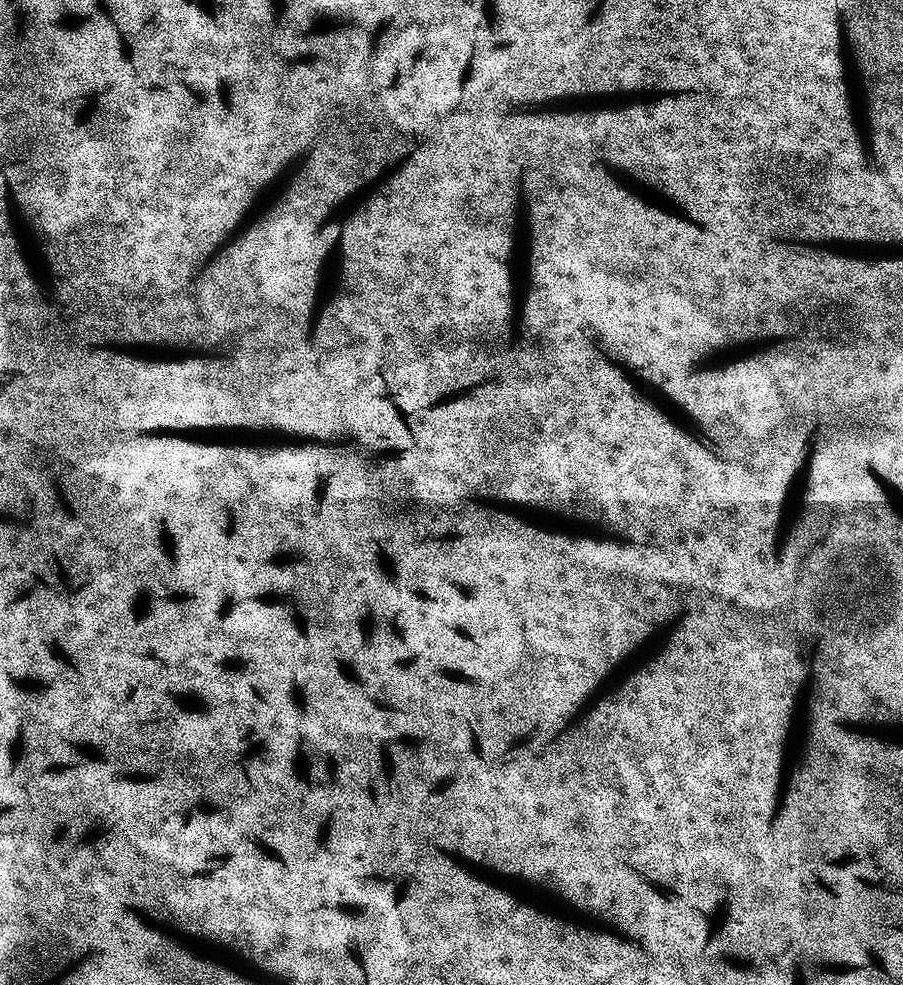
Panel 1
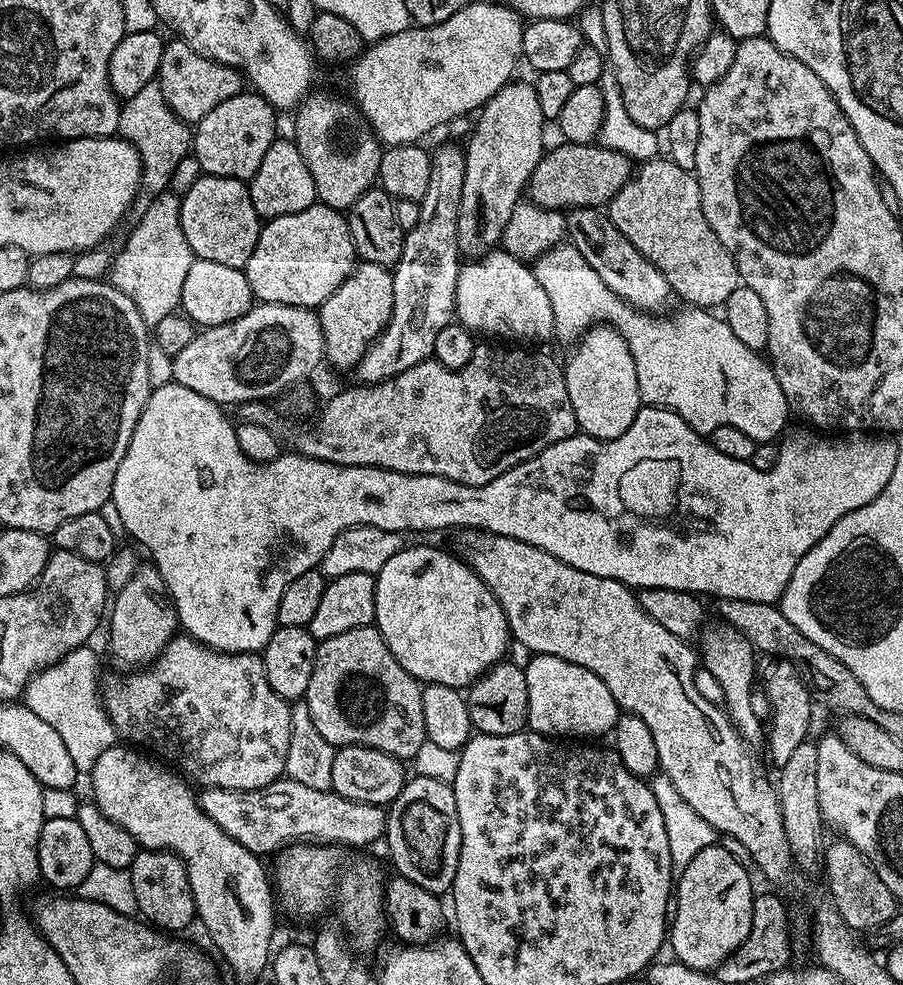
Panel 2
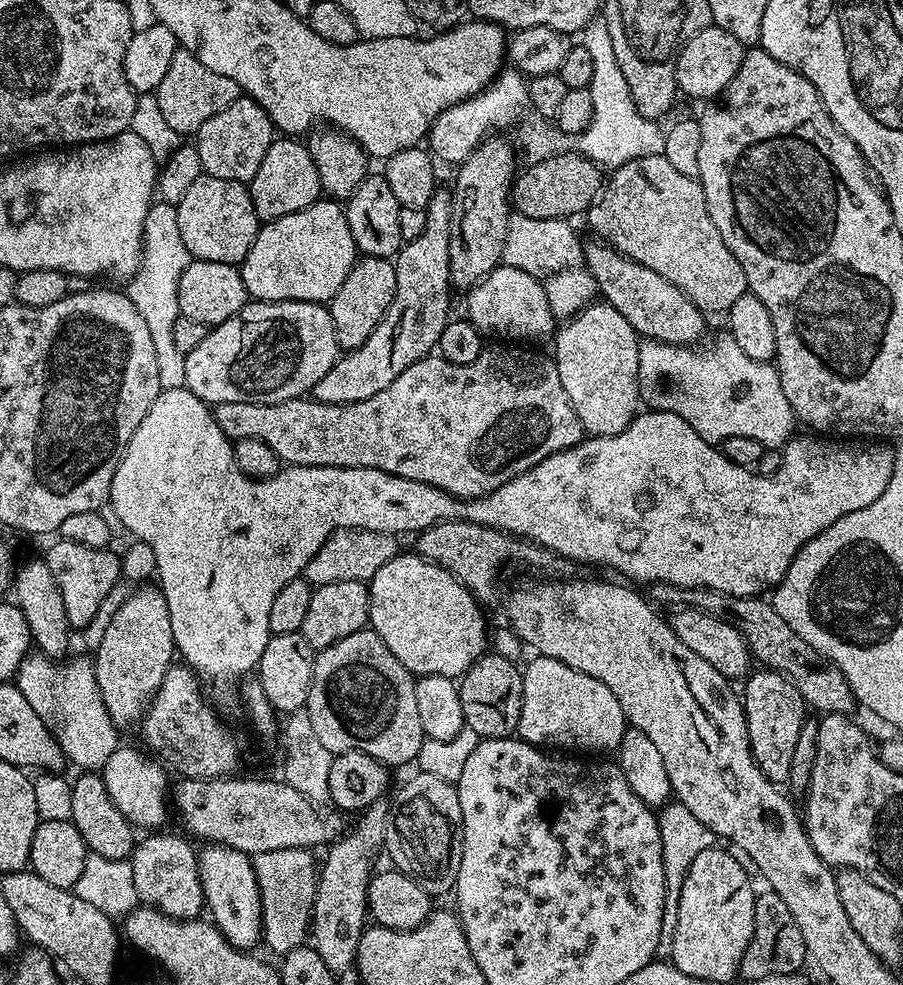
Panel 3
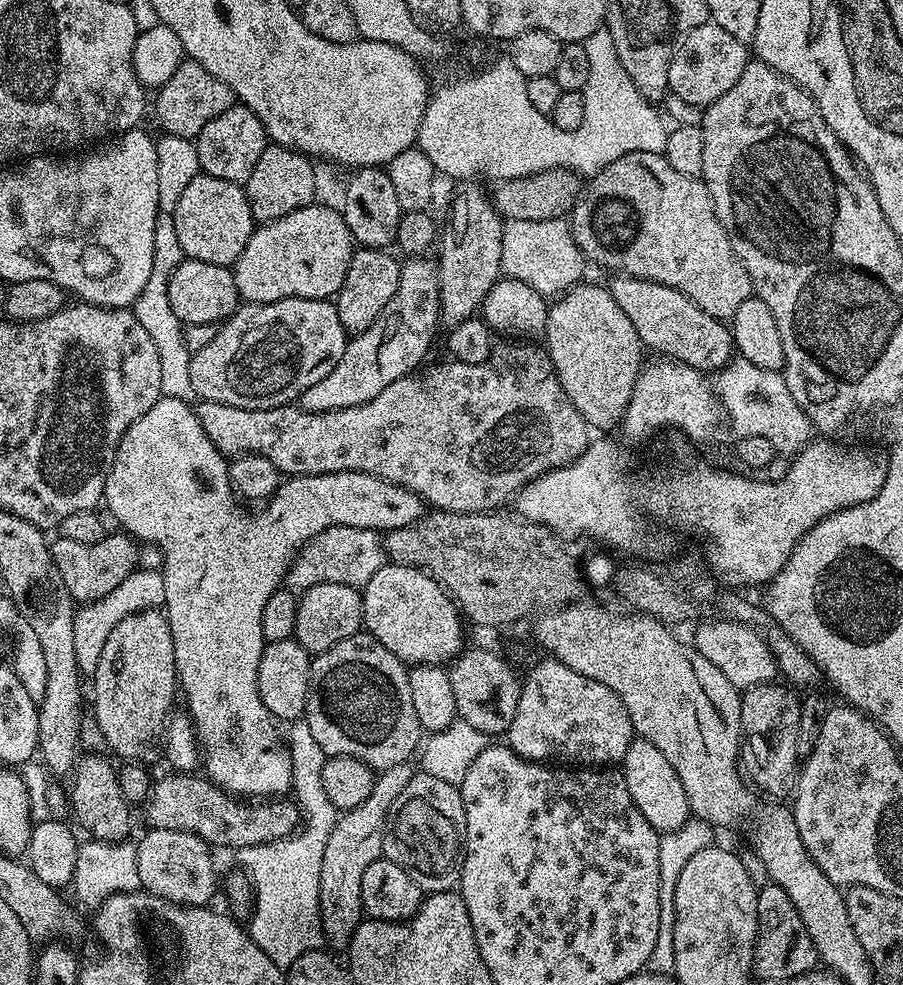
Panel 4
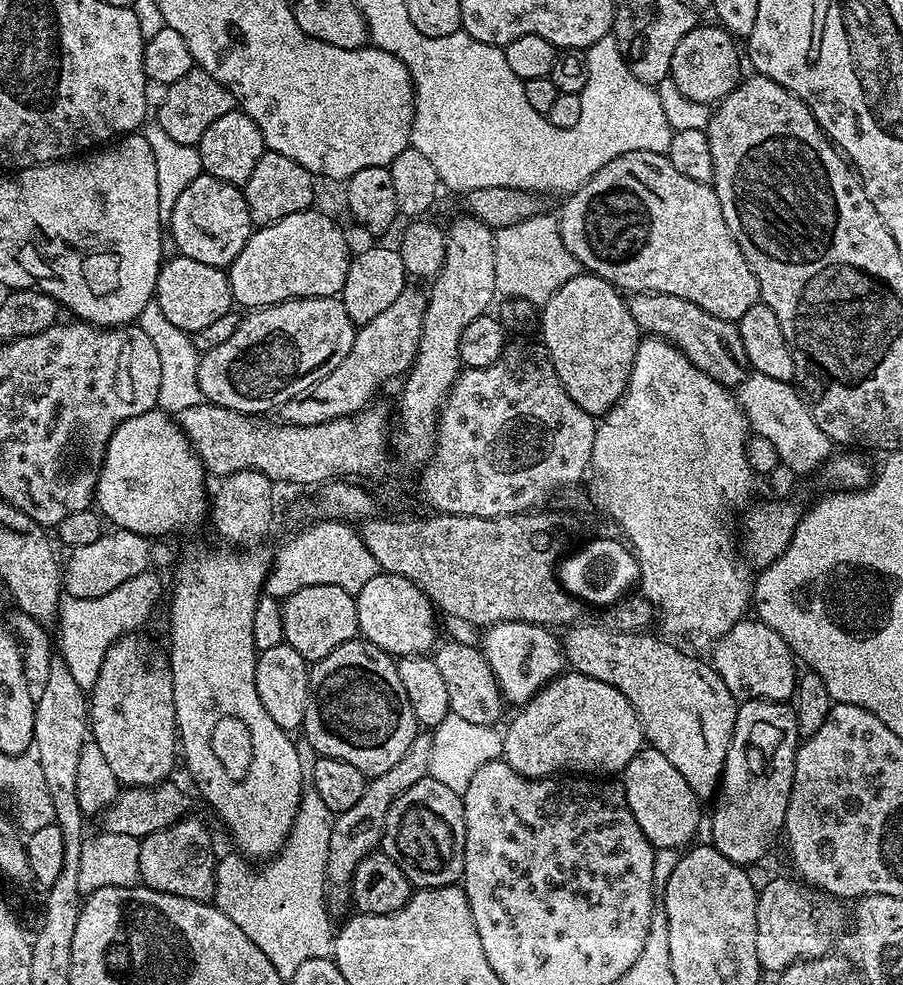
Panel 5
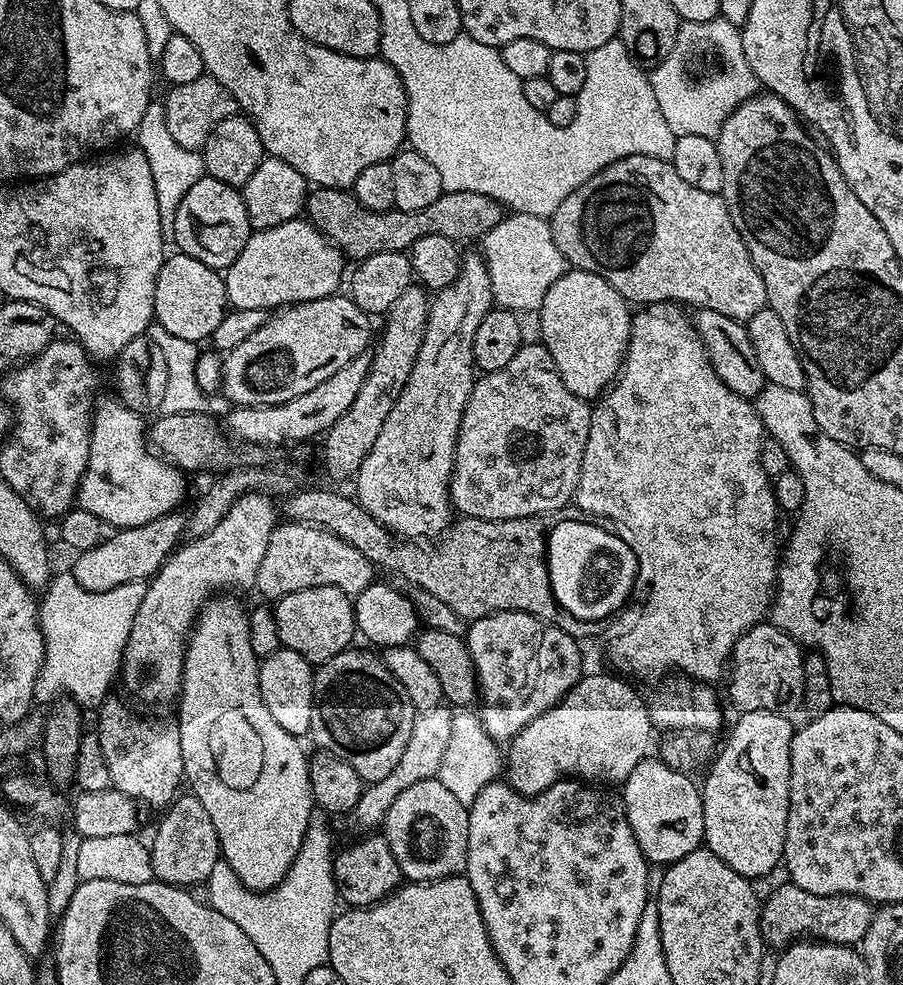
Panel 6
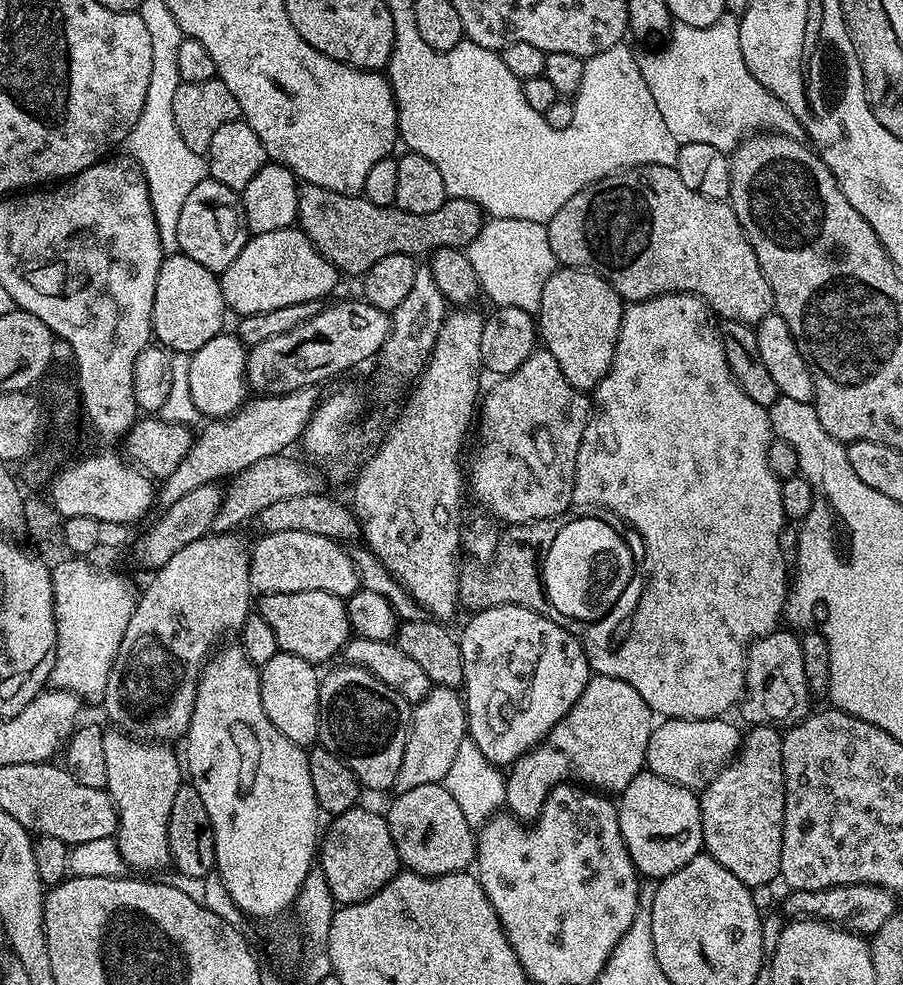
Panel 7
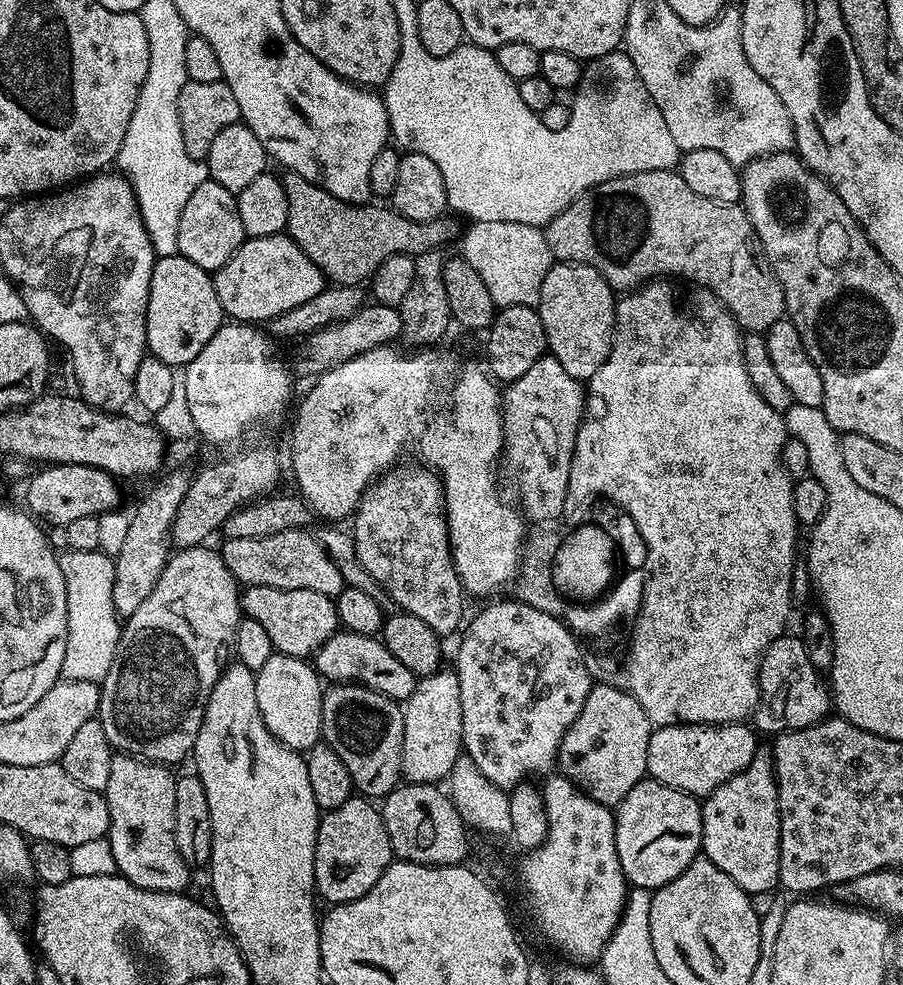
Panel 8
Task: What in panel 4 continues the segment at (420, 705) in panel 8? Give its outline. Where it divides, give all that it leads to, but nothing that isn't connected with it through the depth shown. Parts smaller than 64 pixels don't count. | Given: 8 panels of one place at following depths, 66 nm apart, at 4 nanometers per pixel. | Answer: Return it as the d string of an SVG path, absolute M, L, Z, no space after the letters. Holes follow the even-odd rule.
M411 763L399 764L383 769L376 776L374 790L370 790L370 798L358 806L347 809L337 819L330 839L326 842L326 851L322 853L322 878L320 879L320 921L324 931L324 939L330 945L347 949L352 941L354 930L365 919L362 906L362 878L370 862L384 856L384 827L390 814L390 806L394 806L394 798L410 786L417 769Z

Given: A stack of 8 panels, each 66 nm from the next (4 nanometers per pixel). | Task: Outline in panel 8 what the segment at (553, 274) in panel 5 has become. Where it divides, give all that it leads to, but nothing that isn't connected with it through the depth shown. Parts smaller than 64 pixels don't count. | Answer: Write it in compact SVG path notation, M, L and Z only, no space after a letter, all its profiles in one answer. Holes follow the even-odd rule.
M472 222L463 229L463 240L462 257L485 282L497 309L539 305L542 282L554 263L544 228L522 222Z

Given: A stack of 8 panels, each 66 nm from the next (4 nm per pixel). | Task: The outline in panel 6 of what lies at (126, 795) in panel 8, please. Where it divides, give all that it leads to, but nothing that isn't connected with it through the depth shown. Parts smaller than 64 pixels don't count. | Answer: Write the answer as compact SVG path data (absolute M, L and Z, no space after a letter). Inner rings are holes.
M105 699L98 709L100 721L94 728L102 742L102 755L110 770L112 787L126 794L137 805L167 809L176 799L184 780L180 725L168 720L139 720L120 700Z

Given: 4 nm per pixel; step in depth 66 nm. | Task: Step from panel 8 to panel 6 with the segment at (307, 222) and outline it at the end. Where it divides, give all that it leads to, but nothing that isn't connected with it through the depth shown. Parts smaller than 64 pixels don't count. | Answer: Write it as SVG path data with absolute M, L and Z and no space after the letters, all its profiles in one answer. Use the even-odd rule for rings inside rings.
M313 187L308 193L307 219L324 233L349 261L359 262L370 258L370 254L383 252L407 253L412 244L424 235L438 234L455 242L483 238L488 231L504 219L505 209L494 198L486 194L474 194L470 190L444 192L426 210L421 212L375 212L366 210L362 202L351 191L335 188Z

